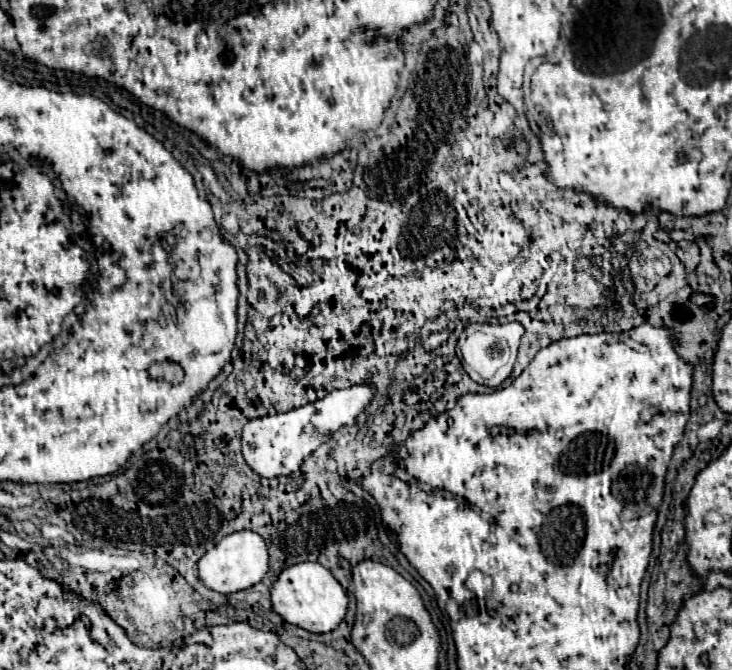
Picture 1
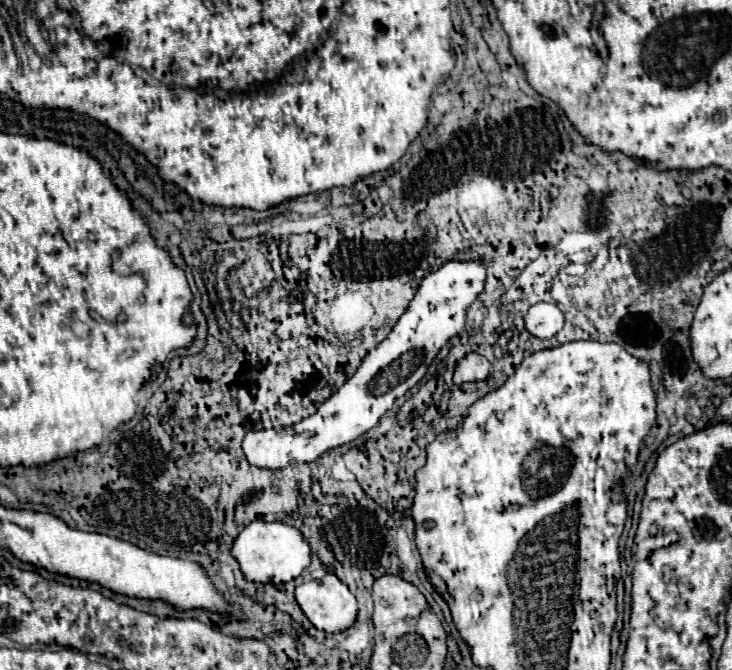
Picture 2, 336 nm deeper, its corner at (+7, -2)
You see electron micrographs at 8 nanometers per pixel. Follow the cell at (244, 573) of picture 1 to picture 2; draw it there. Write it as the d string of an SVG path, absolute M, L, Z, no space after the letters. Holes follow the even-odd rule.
M252 521L246 525L232 543L232 557L238 561L244 577L252 583L288 583L298 577L310 563L310 545L302 539L302 533L284 523Z

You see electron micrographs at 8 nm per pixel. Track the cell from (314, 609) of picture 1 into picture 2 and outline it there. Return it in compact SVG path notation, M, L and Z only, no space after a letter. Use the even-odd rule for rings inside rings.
M332 573L296 587L296 603L310 623L326 633L348 629L358 615L358 605L348 587Z

